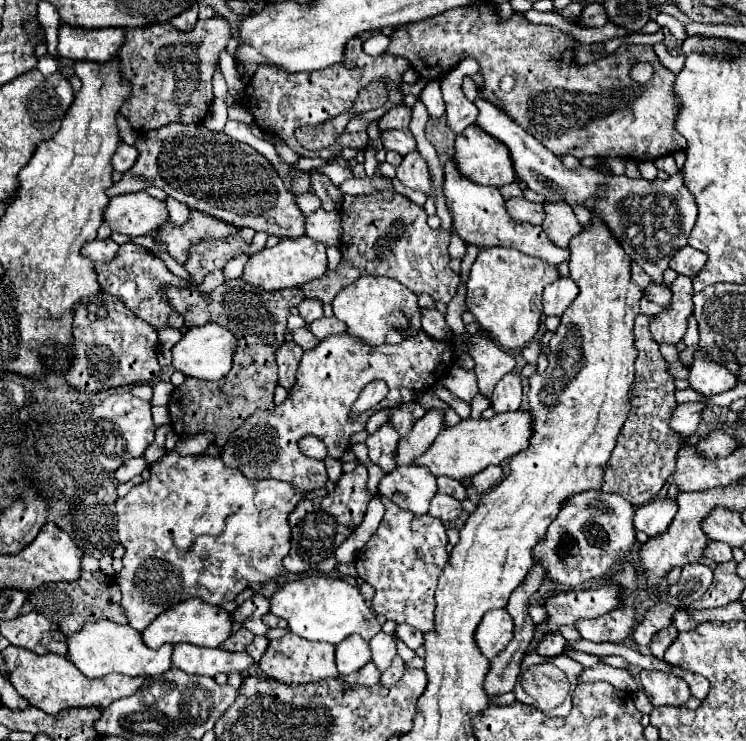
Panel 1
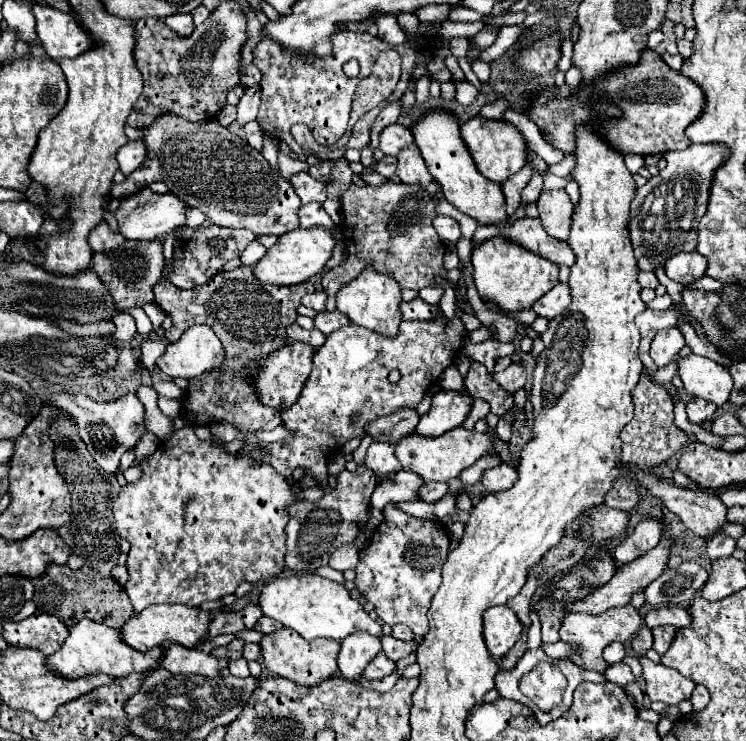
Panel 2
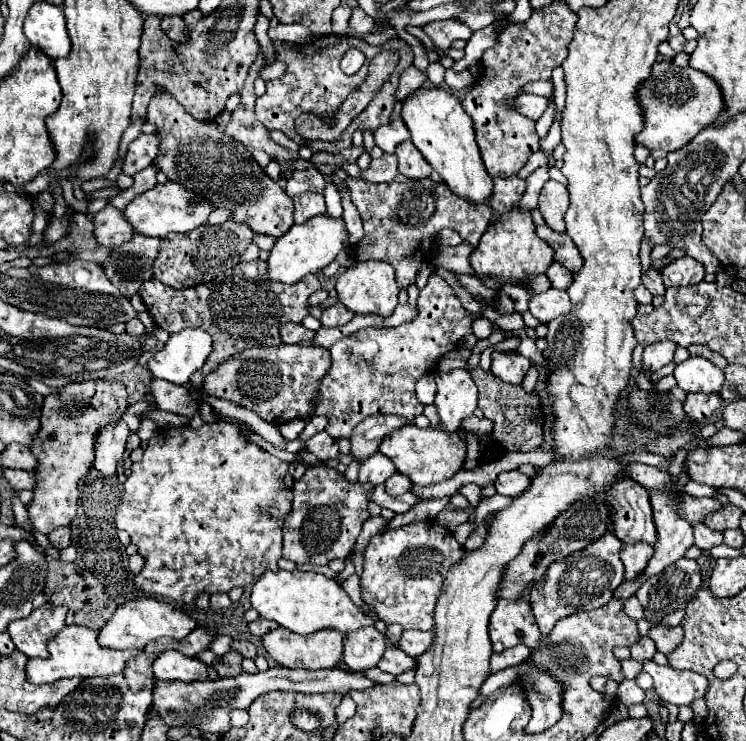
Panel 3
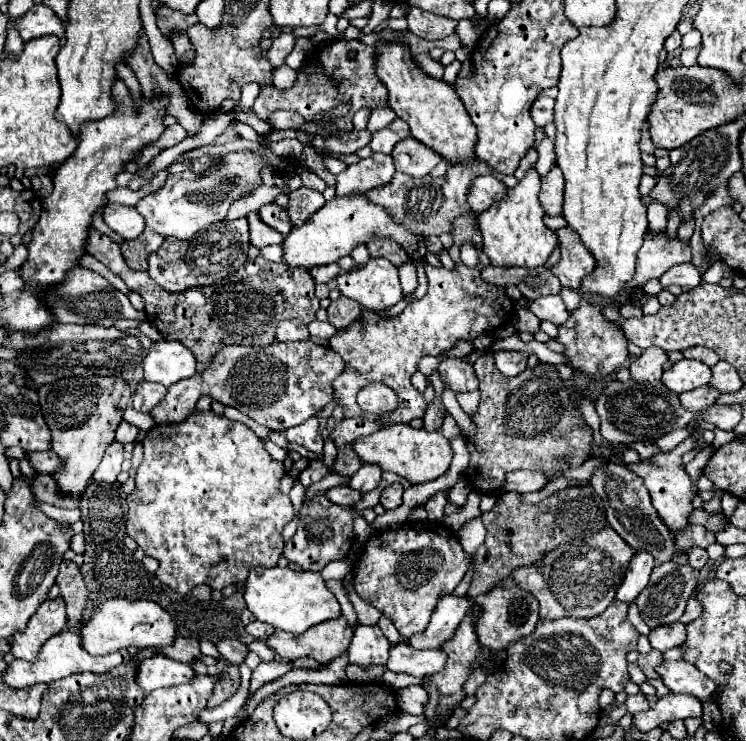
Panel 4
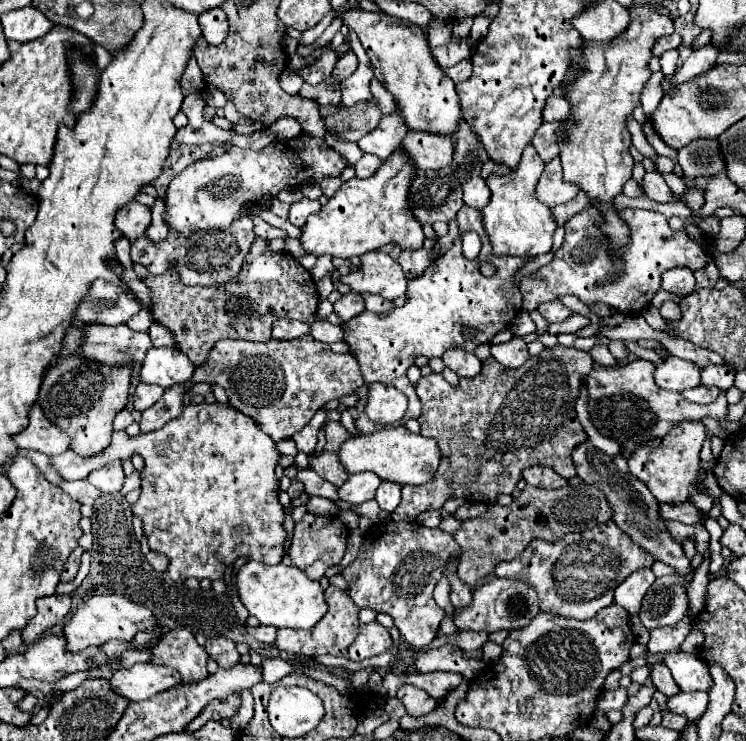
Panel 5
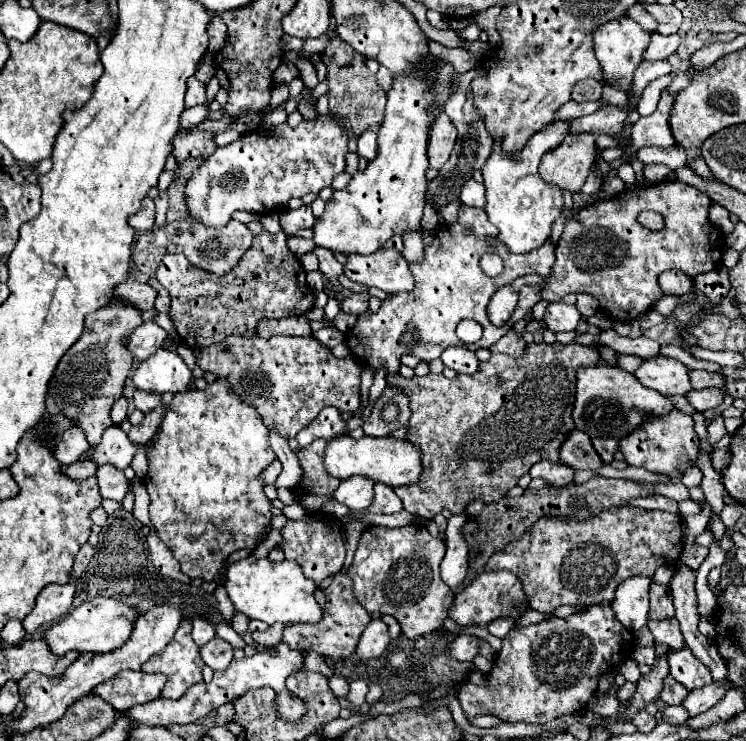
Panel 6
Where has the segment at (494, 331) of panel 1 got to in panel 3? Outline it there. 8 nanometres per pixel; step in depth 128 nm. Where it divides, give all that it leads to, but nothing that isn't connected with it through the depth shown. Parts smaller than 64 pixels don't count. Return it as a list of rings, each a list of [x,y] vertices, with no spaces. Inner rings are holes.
[[[516,208],[508,214],[502,214],[500,220],[490,226],[488,232],[484,232],[478,246],[470,254],[470,266],[474,268],[476,276],[496,276],[498,292],[506,294],[514,302],[516,310],[528,310],[532,288],[526,282],[540,274],[546,274],[552,264],[552,256],[552,248],[534,234],[534,222],[530,218],[530,212],[522,214]]]

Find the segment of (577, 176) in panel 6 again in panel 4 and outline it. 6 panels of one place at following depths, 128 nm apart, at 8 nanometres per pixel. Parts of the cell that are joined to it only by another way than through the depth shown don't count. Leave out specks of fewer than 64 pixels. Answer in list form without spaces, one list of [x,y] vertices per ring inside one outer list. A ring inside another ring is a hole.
[[[552,168],[544,178],[542,178],[542,188],[540,188],[540,204],[548,216],[560,216],[562,214],[562,204],[564,204],[564,178],[560,168]]]

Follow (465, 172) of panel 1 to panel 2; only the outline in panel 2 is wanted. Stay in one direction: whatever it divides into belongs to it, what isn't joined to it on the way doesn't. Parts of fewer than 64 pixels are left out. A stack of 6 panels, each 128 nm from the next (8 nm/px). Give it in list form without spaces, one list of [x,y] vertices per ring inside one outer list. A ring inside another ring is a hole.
[[[474,116],[460,128],[460,136],[462,136],[478,172],[496,184],[502,184],[504,180],[508,180],[512,174],[516,174],[526,164],[526,158],[524,158],[526,156],[526,140],[508,122]]]

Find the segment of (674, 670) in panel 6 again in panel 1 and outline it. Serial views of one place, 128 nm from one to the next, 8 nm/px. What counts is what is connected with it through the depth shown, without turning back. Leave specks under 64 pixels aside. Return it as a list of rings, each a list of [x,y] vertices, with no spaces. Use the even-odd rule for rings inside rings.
[[[642,670],[640,680],[648,700],[654,706],[684,706],[684,702],[688,702],[692,696],[688,684],[682,678],[666,672]]]

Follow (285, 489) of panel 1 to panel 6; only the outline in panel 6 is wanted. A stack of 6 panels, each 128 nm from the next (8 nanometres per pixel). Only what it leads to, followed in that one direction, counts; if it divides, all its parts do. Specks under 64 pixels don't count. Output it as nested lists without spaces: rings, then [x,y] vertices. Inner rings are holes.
[[[216,380],[206,390],[178,392],[164,416],[164,422],[150,442],[152,448],[146,454],[150,470],[144,482],[150,494],[152,526],[156,528],[158,538],[180,562],[182,574],[212,582],[222,562],[234,550],[254,550],[270,532],[272,502],[264,494],[266,484],[260,478],[260,474],[276,458],[270,446],[268,428],[252,406],[240,404],[224,380]],[[110,426],[102,434],[102,442],[92,448],[90,456],[84,460],[92,460],[98,466],[112,464],[120,470],[130,465],[132,458],[138,450],[144,450],[148,444],[132,444],[128,434],[120,426]]]

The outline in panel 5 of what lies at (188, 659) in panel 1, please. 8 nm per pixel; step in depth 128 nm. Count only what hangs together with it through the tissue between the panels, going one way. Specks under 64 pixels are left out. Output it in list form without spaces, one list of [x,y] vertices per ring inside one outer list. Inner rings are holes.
[[[144,662],[134,664],[128,670],[114,672],[110,682],[120,696],[128,698],[130,702],[140,702],[180,684],[180,672],[160,664]]]

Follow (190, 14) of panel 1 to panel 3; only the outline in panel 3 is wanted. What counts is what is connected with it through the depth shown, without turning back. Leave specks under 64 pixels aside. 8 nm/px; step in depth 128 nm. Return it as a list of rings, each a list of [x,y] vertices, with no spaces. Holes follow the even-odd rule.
[[[164,16],[160,26],[172,40],[176,40],[176,42],[186,42],[188,40],[188,32],[186,32],[182,16]]]

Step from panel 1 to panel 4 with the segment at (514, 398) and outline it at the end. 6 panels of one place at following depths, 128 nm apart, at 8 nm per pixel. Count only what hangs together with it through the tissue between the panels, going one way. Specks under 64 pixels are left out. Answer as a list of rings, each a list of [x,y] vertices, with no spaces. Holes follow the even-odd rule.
[[[504,350],[504,352],[496,352],[494,354],[496,360],[496,368],[504,374],[504,376],[518,376],[520,372],[526,370],[526,360],[528,354],[526,352],[514,352],[514,350]]]

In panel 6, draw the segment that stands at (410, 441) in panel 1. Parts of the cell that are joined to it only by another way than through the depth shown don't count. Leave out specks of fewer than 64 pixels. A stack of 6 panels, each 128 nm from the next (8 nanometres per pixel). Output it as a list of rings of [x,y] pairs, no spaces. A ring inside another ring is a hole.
[[[450,346],[442,352],[442,362],[444,366],[460,372],[460,374],[474,374],[478,370],[478,358],[474,352],[466,350],[464,346]]]

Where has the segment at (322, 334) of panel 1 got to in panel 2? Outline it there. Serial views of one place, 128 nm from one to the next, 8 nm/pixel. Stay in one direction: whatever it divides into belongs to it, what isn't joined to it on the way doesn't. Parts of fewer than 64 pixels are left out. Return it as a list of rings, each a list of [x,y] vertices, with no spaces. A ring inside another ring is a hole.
[[[334,310],[334,312],[320,312],[314,318],[314,328],[320,330],[324,336],[328,336],[334,330],[338,330],[342,326],[348,326],[348,324],[350,324],[350,320],[344,314],[340,314],[338,310]]]

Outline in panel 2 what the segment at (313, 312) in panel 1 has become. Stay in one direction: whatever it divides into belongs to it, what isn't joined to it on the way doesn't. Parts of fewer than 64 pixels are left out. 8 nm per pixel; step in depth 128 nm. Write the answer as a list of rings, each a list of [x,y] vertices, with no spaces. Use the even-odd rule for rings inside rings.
[[[316,290],[316,292],[312,292],[312,294],[302,298],[302,304],[312,308],[312,310],[316,310],[316,312],[324,312],[326,310],[324,302],[326,302],[326,294],[322,290]]]

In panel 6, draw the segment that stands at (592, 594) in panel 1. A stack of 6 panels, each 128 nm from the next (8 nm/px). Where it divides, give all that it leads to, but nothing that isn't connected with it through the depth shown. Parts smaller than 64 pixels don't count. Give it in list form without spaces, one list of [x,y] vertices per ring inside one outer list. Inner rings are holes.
[[[674,410],[666,416],[658,416],[656,420],[646,420],[642,428],[620,440],[620,452],[626,456],[626,462],[630,466],[642,466],[654,474],[668,476],[670,482],[676,484],[682,480],[688,468],[696,466],[696,460],[700,456],[700,438],[694,430],[694,418],[680,410]]]

